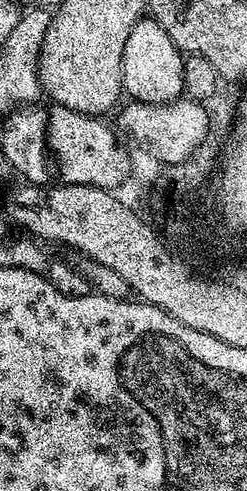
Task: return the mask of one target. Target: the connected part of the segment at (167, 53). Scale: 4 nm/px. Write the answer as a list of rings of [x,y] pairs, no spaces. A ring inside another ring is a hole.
[[[150,16],[140,17],[125,40],[123,89],[136,102],[172,103],[183,90],[184,55],[161,24]]]

